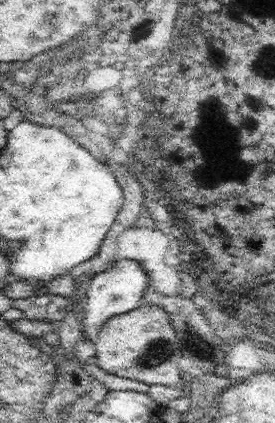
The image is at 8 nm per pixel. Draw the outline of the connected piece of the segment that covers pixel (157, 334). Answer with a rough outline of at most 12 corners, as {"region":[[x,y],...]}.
{"region":[[142,303],[94,341],[96,365],[173,387],[182,355],[169,315]]}

